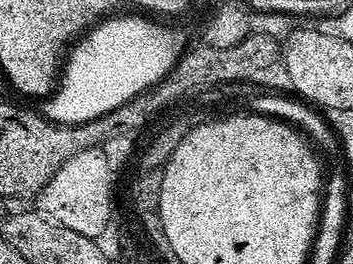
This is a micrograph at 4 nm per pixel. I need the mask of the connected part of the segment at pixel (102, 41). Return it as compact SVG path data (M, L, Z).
M108 16L95 23L67 51L58 85L43 103L42 114L49 122L79 126L80 123L111 115L111 110L119 106L127 107L133 99L167 77L180 55L185 53L183 36L168 26L151 22L156 21L151 17L112 17L116 16Z

